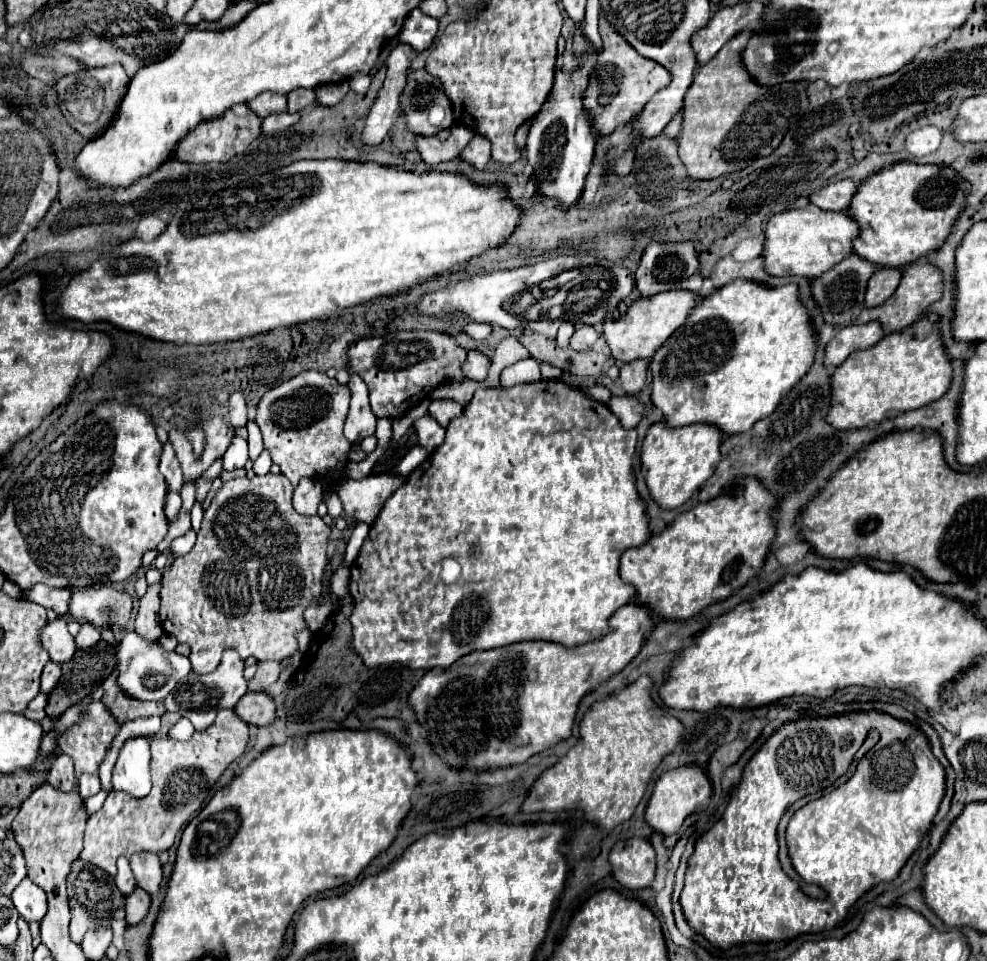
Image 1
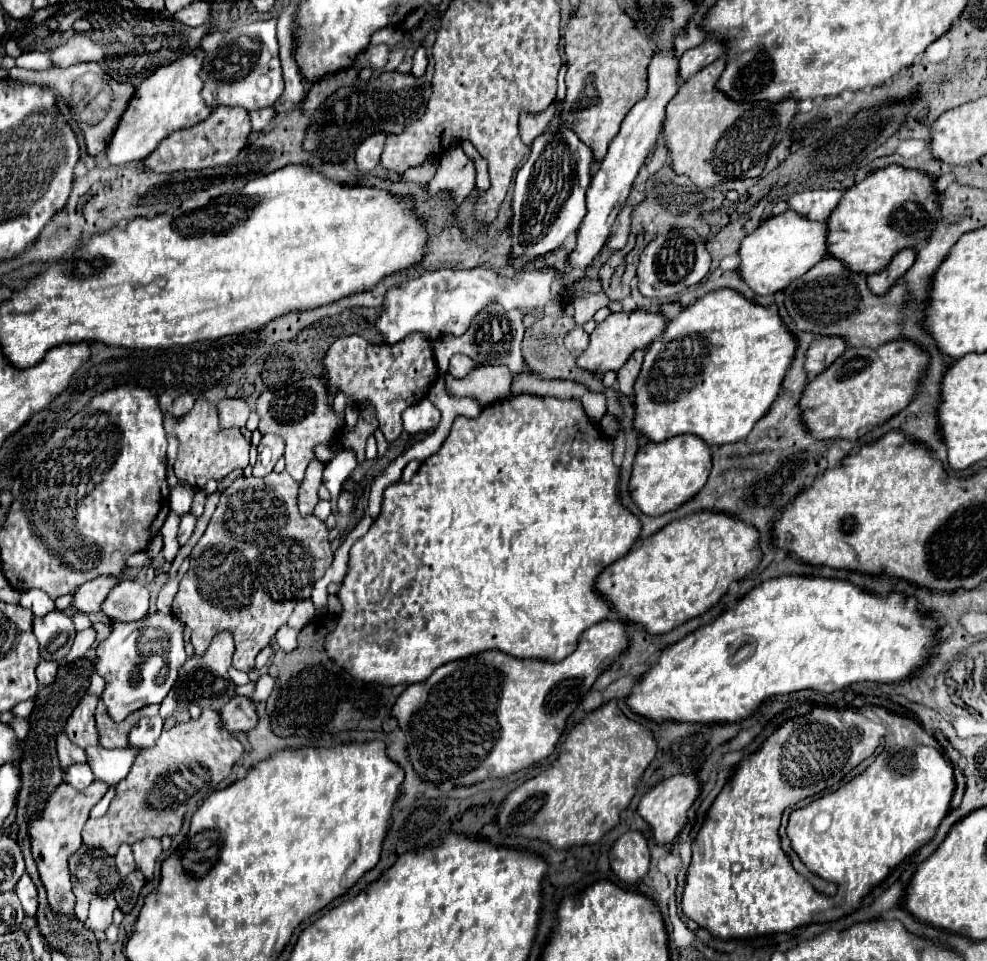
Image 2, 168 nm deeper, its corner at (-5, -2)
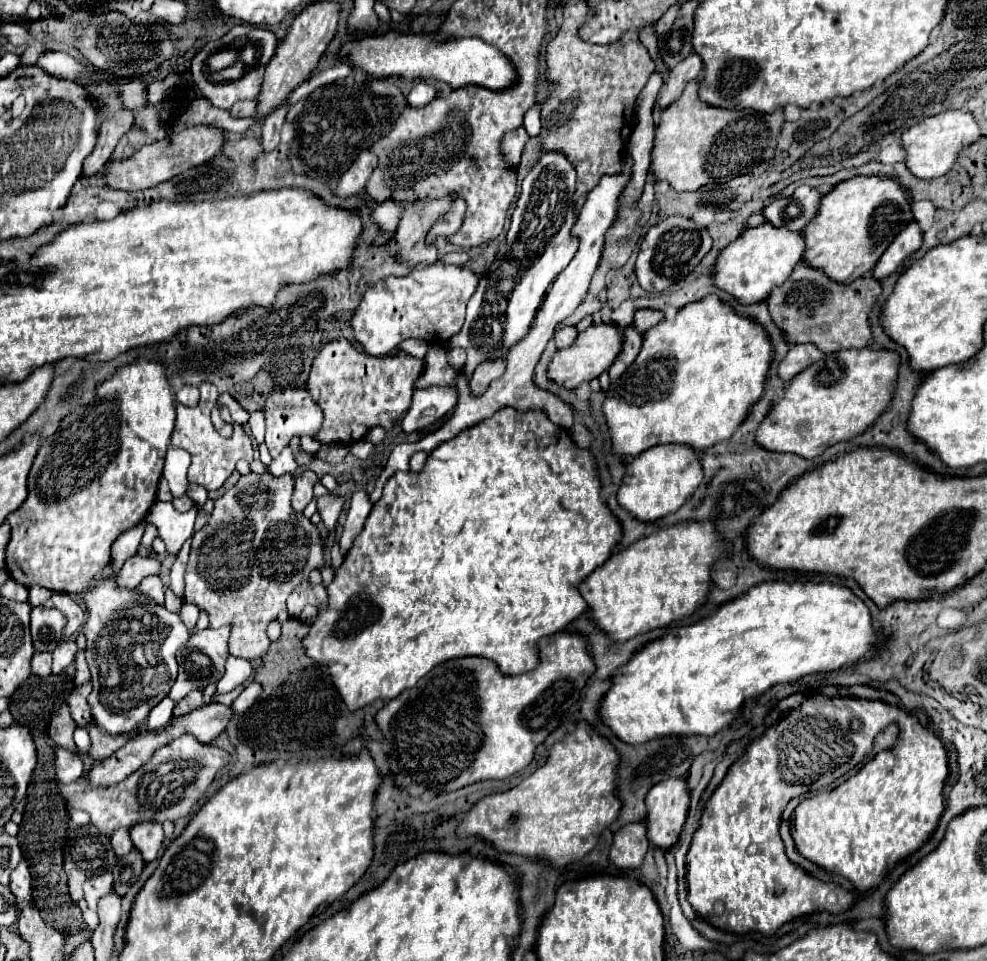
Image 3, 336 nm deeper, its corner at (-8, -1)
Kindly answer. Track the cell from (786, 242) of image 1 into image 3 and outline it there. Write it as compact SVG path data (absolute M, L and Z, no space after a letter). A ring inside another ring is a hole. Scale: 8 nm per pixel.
M762 223L758 227L750 227L718 255L714 285L732 293L740 303L766 301L772 293L772 287L782 285L792 275L796 263L804 259L804 249L804 235L790 231L784 225L774 227L772 223Z

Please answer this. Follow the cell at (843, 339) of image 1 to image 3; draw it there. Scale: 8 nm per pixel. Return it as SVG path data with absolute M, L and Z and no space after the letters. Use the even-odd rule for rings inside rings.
M796 343L788 355L784 357L784 361L780 363L778 367L778 375L784 379L784 381L792 381L794 375L802 373L806 367L810 367L812 363L816 363L818 359L824 359L826 353L820 351L818 347L810 345L810 343Z

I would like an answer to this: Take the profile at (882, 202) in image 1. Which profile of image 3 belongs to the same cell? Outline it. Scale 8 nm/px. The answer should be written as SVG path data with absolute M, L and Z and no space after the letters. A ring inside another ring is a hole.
M852 177L848 181L838 183L828 195L824 195L816 219L812 219L812 223L802 231L806 233L804 261L810 263L810 267L826 271L826 275L830 275L830 279L838 279L838 283L852 283L854 279L874 269L876 261L888 249L892 239L912 221L912 201L908 197L908 191L896 177Z

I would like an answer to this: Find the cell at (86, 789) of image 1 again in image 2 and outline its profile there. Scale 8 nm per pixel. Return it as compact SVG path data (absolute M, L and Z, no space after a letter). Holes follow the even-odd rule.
M71 764L65 770L63 780L67 784L71 784L73 788L77 788L77 790L85 790L93 782L93 772L91 772L89 764Z

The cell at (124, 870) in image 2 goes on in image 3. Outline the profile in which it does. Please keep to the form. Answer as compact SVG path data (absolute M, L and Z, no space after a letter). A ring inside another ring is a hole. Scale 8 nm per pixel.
M118 829L118 831L112 835L110 843L112 843L112 849L114 849L114 853L116 853L116 857L118 857L118 859L126 857L126 855L134 849L134 845L132 845L130 835L128 835L128 831L126 831L126 829Z

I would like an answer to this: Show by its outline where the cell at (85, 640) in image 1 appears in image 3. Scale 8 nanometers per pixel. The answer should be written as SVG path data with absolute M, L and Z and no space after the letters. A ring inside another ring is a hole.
M74 639L62 641L52 653L52 659L54 659L52 673L62 673L68 665L72 665L74 659L76 659L76 653L78 653L78 645L76 645Z

